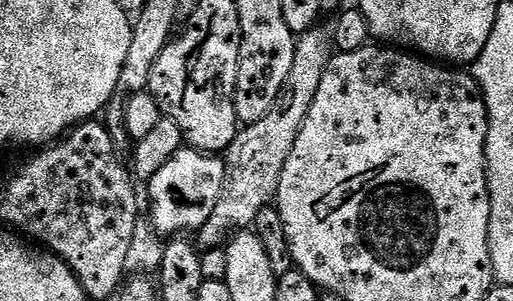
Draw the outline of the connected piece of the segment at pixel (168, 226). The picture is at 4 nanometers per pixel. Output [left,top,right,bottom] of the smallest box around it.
[147,145,228,237]

